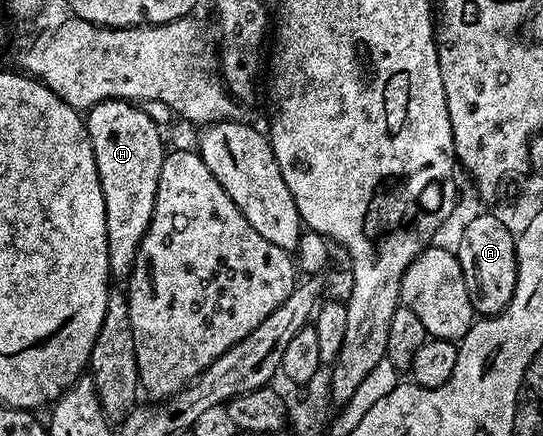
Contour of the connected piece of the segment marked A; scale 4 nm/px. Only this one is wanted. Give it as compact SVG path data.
M493 212L473 217L461 232L455 245L457 261L463 270L474 313L495 316L510 304L517 285L516 237L504 226Z

